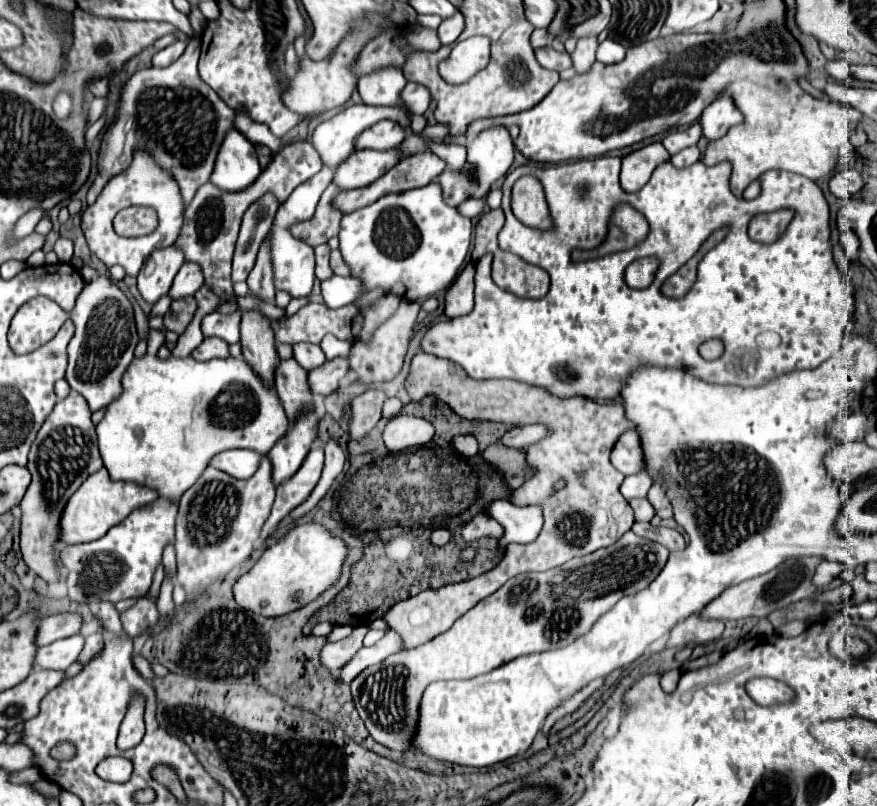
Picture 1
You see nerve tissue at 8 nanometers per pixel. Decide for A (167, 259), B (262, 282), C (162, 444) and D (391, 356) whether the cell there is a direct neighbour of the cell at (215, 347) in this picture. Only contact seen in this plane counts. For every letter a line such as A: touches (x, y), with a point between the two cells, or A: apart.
A: apart
B: apart
C: touches (208, 360)
D: apart

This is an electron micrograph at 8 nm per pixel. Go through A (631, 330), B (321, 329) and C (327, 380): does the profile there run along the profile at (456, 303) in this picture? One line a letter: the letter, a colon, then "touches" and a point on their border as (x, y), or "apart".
A: touches (473, 297)
B: apart
C: apart

